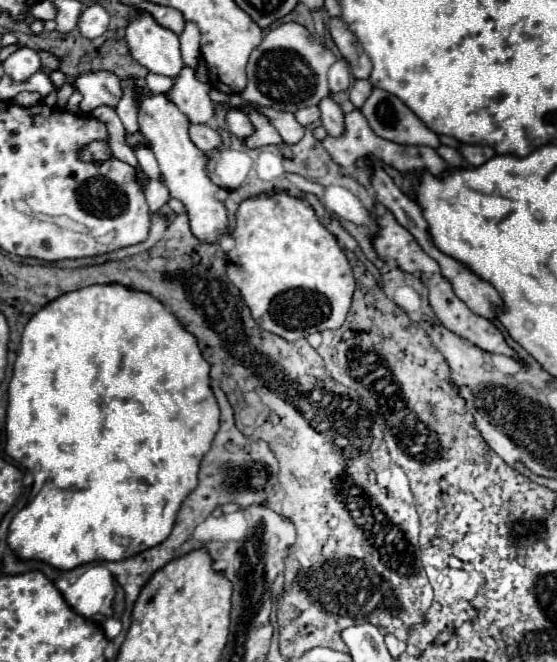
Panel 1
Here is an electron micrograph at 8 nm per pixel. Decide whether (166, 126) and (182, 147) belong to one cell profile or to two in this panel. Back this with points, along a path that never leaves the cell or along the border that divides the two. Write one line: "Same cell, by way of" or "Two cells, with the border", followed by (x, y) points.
Same cell, by way of (172, 139)

